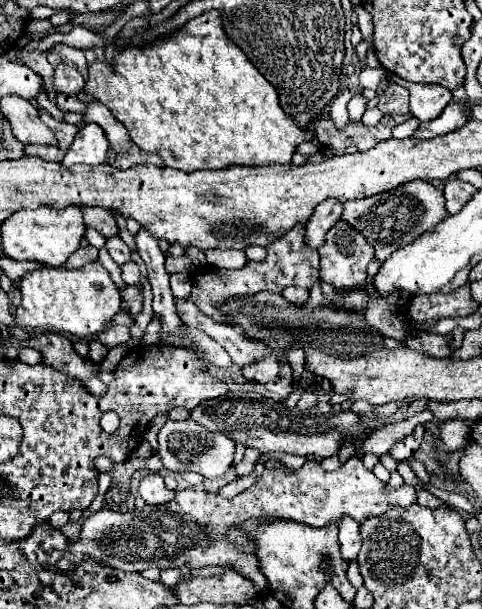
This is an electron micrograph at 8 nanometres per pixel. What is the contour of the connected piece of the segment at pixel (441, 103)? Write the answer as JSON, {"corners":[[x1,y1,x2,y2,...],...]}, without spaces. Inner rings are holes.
{"corners":[[392,77,394,83,406,87,410,91,410,113,418,121,432,121,436,119,444,107,452,101,452,93,442,85,428,85,428,83,412,83,402,77]]}

